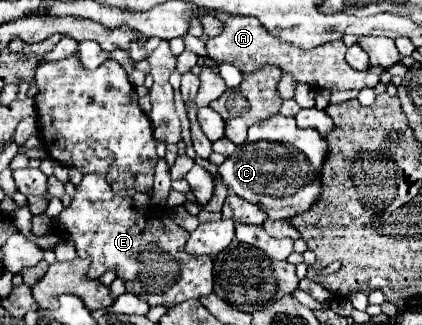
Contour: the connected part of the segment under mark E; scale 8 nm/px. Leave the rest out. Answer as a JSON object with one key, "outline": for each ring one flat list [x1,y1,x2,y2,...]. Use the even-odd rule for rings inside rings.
{"outline":[[83,176,71,206,57,218,63,230,67,230,67,236,75,242,77,254,81,258,91,258,89,278,99,278,105,270,117,270,117,276,125,280,127,292,143,298,149,306,175,306,177,302,213,292,213,260,209,256,191,256,183,250,189,232,179,228,171,216,161,216,159,222,147,222,149,214,137,212,131,198,115,196,103,176],[153,252,169,254,171,260,181,266,171,274,161,266,161,262,165,264,169,258,151,258]]}

